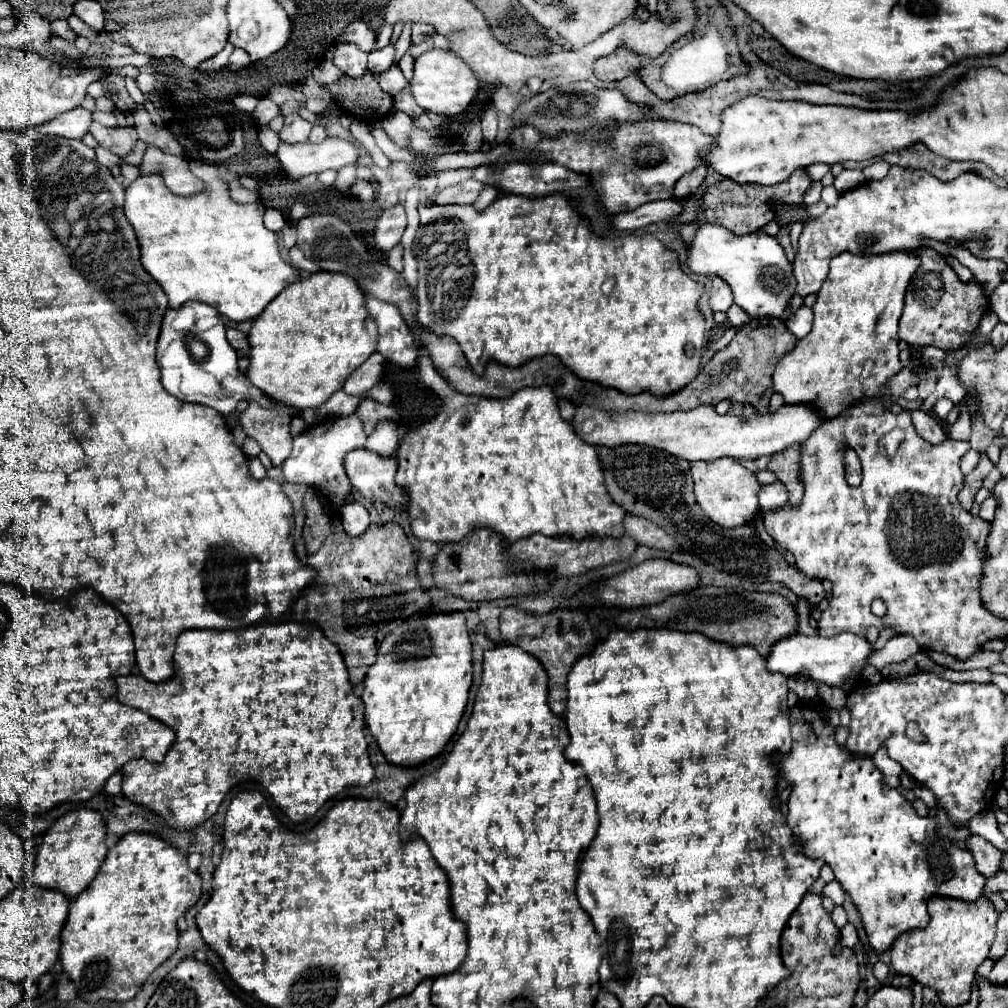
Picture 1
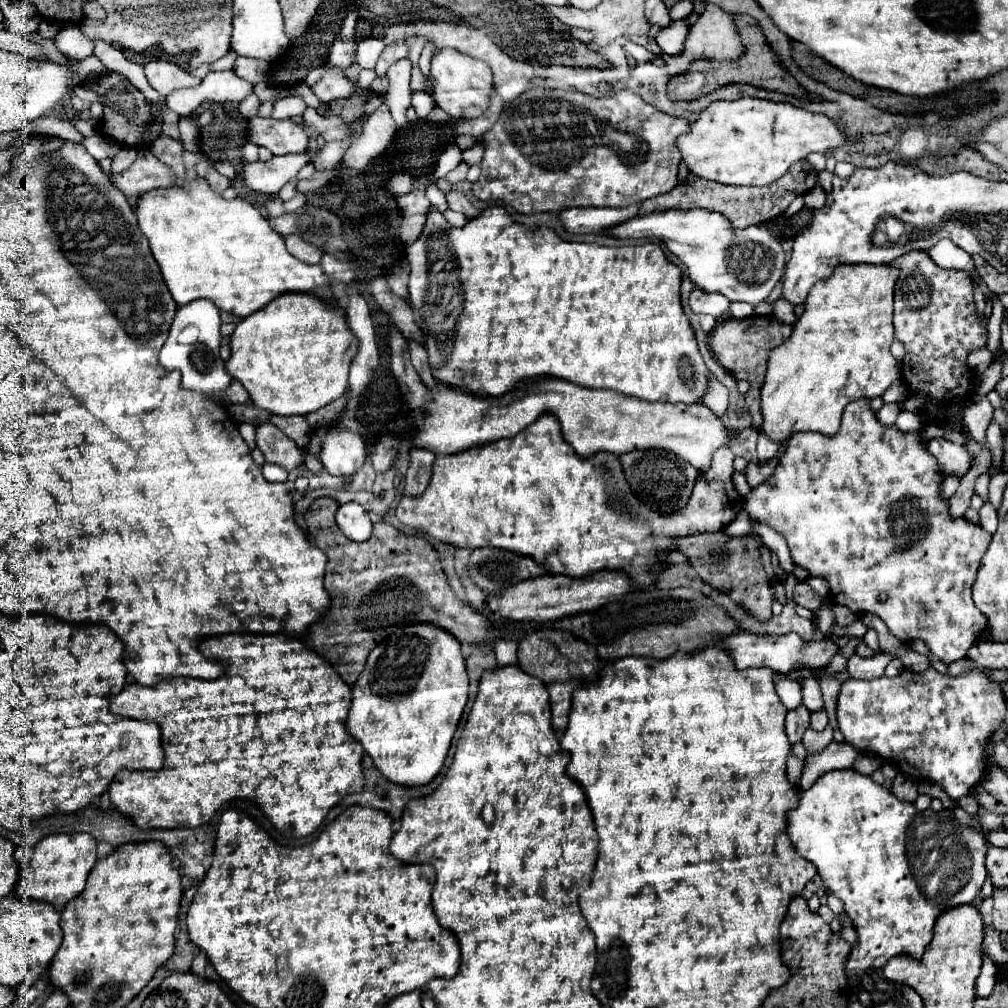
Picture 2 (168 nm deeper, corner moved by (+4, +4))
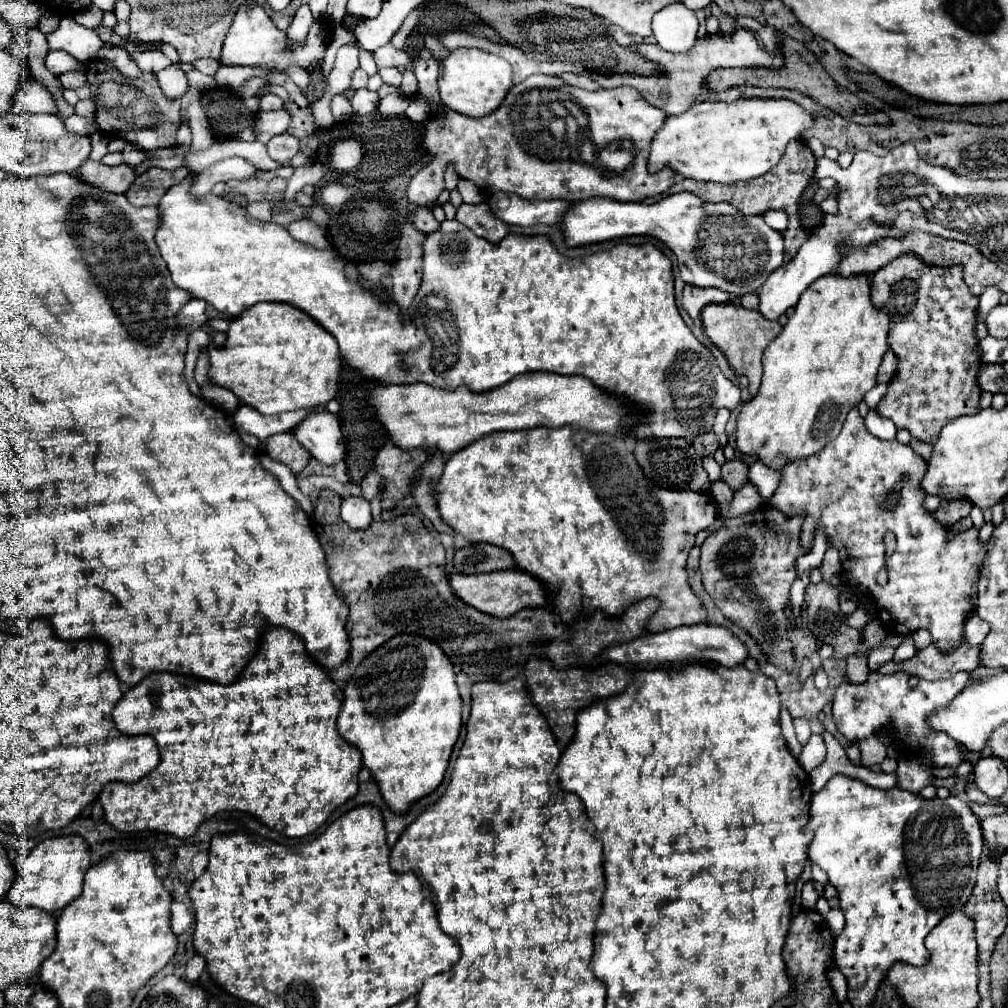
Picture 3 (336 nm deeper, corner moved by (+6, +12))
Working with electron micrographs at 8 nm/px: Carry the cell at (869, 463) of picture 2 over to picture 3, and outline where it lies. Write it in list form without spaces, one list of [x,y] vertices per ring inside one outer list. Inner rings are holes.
[[[851,408],[847,414],[847,420],[841,428],[841,434],[829,442],[821,452],[799,458],[793,462],[787,462],[781,470],[781,480],[771,498],[761,498],[759,488],[755,484],[747,484],[739,488],[733,496],[733,504],[729,508],[721,506],[719,516],[723,518],[735,518],[739,514],[749,514],[751,510],[757,510],[761,504],[773,506],[775,510],[783,512],[785,516],[797,516],[803,514],[803,524],[799,532],[799,544],[803,550],[811,552],[815,544],[815,532],[821,528],[831,546],[847,552],[847,562],[843,562],[843,582],[851,590],[861,590],[871,596],[877,616],[883,622],[885,630],[889,634],[897,636],[909,636],[921,628],[929,630],[933,636],[933,644],[943,650],[955,650],[963,644],[963,624],[969,614],[975,612],[975,598],[977,598],[977,582],[979,582],[979,570],[983,566],[983,558],[987,554],[987,546],[979,540],[979,528],[969,528],[965,532],[957,532],[953,538],[949,538],[949,528],[939,524],[937,518],[923,508],[925,490],[921,488],[921,480],[927,474],[927,462],[913,452],[911,446],[901,444],[897,440],[879,440],[865,428],[863,416],[857,408]],[[901,482],[901,490],[897,494],[895,506],[887,506],[887,498],[895,494],[895,486]],[[887,532],[895,534],[895,552],[887,554],[883,546],[883,536]],[[879,570],[887,570],[887,584],[877,584]]]

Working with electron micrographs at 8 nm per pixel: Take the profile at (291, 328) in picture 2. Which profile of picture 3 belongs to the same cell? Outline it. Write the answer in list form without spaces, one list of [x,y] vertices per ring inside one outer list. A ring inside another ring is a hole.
[[[259,302],[231,322],[223,346],[217,346],[213,342],[214,331],[209,336],[212,340],[207,346],[211,360],[211,382],[235,392],[243,404],[253,406],[261,414],[281,414],[299,408],[325,406],[337,394],[339,372],[343,366],[337,340],[297,306],[285,302]]]

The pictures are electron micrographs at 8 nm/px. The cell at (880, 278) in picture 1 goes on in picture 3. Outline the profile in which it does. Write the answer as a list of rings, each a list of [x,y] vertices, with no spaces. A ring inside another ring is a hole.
[[[869,274],[843,278],[821,276],[799,298],[795,314],[781,334],[763,352],[763,380],[755,398],[743,404],[737,418],[737,448],[743,454],[757,454],[769,468],[779,470],[785,462],[807,458],[823,450],[839,432],[847,412],[857,406],[865,392],[877,384],[877,368],[889,350],[889,316],[871,302]]]

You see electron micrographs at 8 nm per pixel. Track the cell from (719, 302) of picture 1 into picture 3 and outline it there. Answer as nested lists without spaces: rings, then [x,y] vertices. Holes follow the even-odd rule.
[[[685,284],[685,290],[683,290],[683,308],[687,310],[687,314],[693,320],[701,316],[701,310],[707,304],[725,304],[725,302],[731,302],[731,294],[729,292],[715,290],[715,288],[697,288],[697,286]]]

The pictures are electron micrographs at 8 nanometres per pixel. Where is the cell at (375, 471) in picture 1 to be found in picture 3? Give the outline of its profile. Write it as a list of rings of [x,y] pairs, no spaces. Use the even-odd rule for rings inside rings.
[[[323,408],[311,412],[291,432],[305,446],[305,450],[321,464],[333,466],[345,458],[347,442],[339,418]]]

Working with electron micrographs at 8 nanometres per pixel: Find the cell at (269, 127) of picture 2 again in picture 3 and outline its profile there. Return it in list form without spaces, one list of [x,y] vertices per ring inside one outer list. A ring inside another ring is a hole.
[[[283,132],[269,140],[267,152],[269,152],[271,160],[275,160],[279,164],[287,164],[299,152],[299,138],[295,138],[289,132]]]

